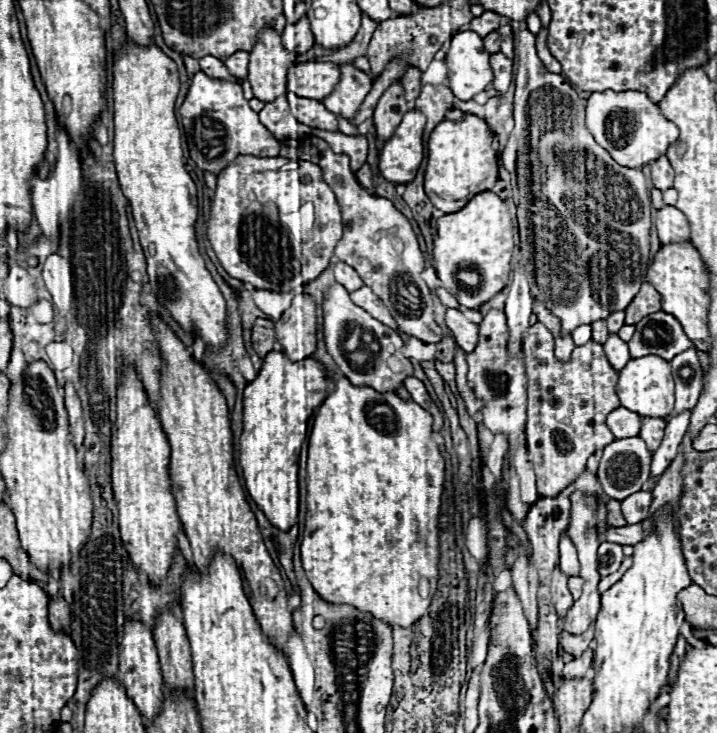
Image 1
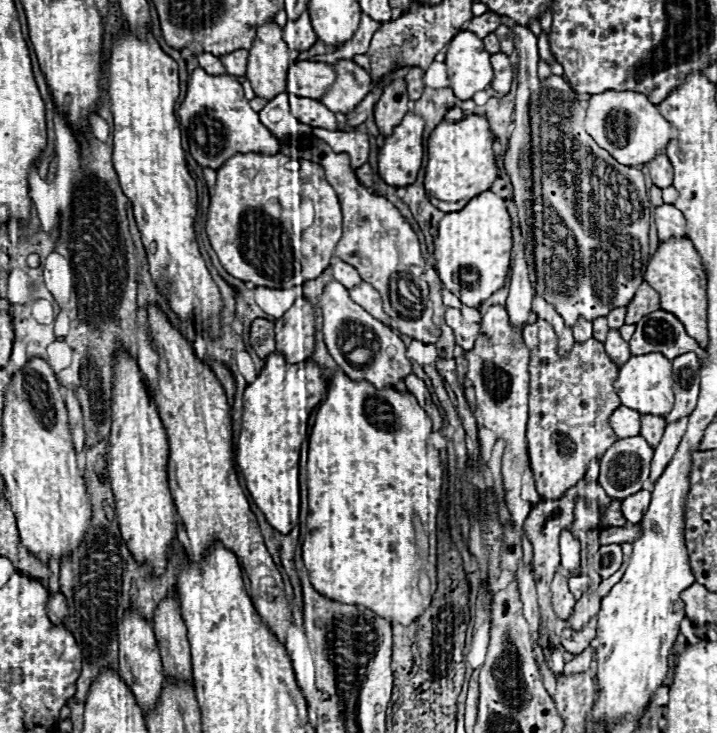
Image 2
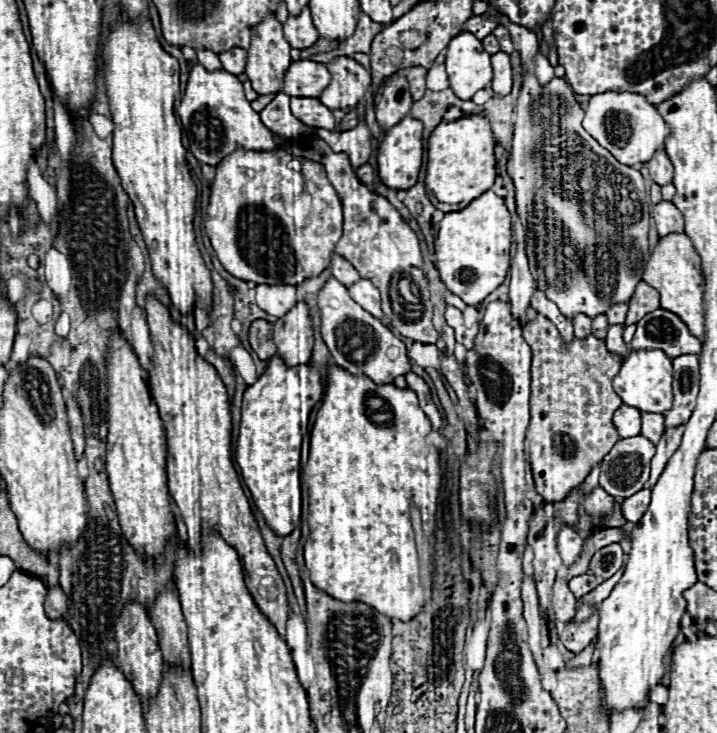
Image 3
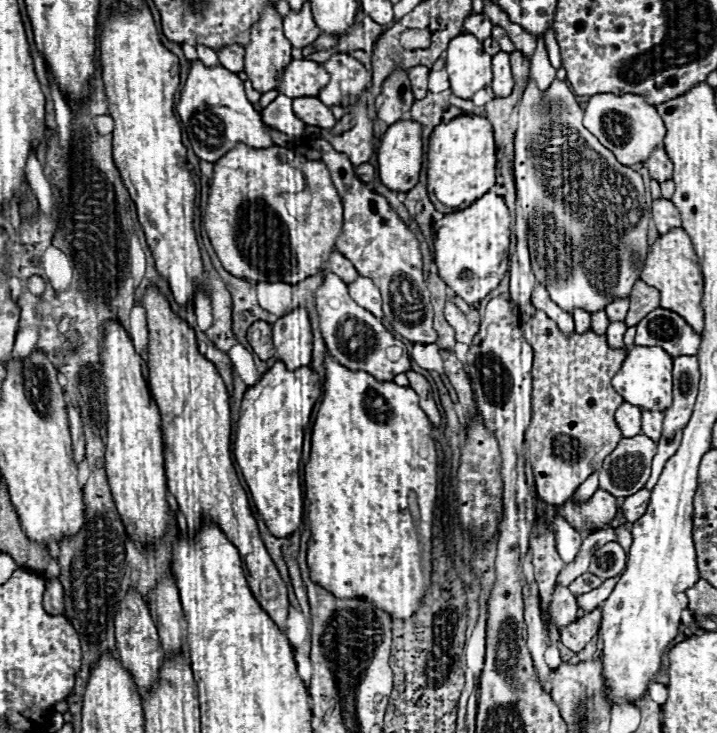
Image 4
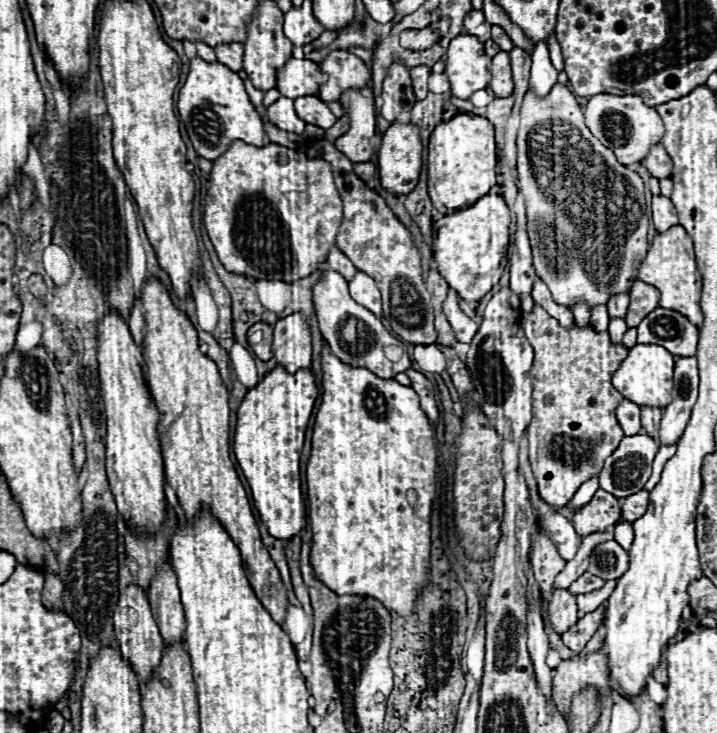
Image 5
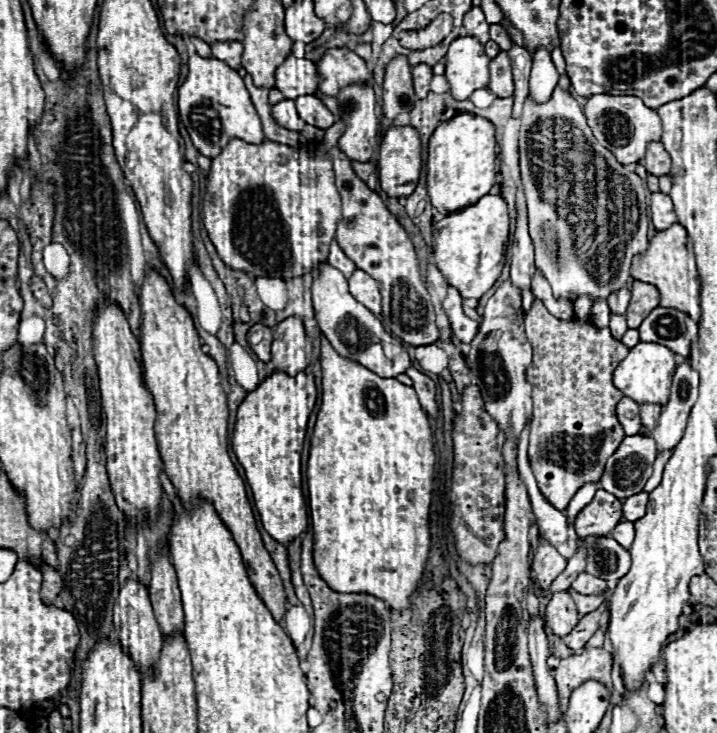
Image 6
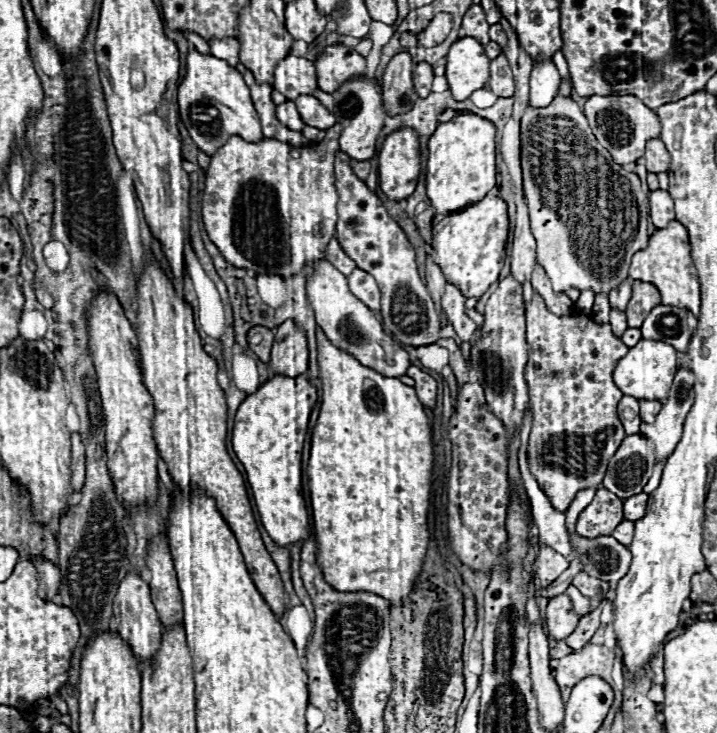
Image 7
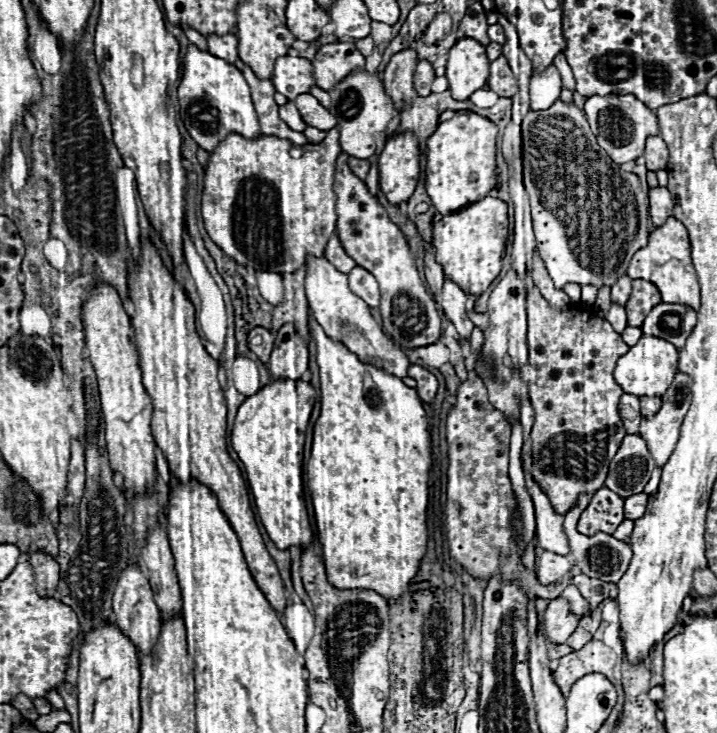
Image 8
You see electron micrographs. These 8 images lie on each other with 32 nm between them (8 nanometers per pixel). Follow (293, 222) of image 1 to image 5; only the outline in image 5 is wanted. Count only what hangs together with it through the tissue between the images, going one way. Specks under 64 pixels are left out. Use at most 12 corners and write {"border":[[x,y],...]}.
{"border":[[240,140],[204,226],[228,272],[302,280],[342,202],[326,160]]}

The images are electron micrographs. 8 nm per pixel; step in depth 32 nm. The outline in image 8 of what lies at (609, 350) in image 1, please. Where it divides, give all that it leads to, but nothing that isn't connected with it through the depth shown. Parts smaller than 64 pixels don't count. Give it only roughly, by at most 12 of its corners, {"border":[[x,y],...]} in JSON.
{"border":[[610,306],[608,322],[622,334],[626,330],[626,312],[622,306]]}

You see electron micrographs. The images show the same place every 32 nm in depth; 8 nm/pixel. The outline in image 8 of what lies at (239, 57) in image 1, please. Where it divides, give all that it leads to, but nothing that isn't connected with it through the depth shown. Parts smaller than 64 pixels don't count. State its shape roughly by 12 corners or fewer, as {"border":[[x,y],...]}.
{"border":[[232,34],[210,36],[208,52],[218,58],[238,60],[238,38]]}

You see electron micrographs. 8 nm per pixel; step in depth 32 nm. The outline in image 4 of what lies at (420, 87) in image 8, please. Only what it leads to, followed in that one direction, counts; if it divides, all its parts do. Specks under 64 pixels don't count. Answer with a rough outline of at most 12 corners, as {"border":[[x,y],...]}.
{"border":[[414,66],[408,70],[412,94],[422,100],[428,92],[428,68]]}

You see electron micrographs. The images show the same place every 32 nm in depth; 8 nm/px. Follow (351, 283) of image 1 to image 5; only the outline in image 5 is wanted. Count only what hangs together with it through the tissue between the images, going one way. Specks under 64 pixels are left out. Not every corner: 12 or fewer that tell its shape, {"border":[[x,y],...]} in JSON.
{"border":[[332,246],[326,262],[328,268],[352,280],[358,270],[336,246]]}

